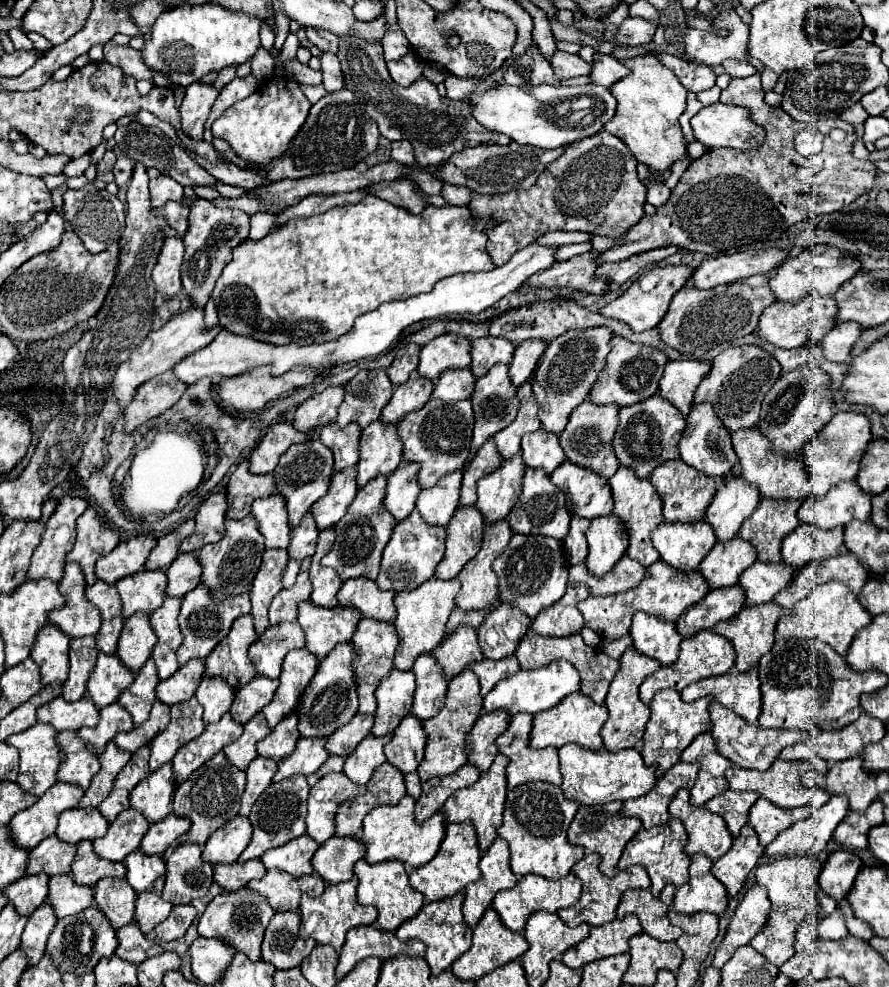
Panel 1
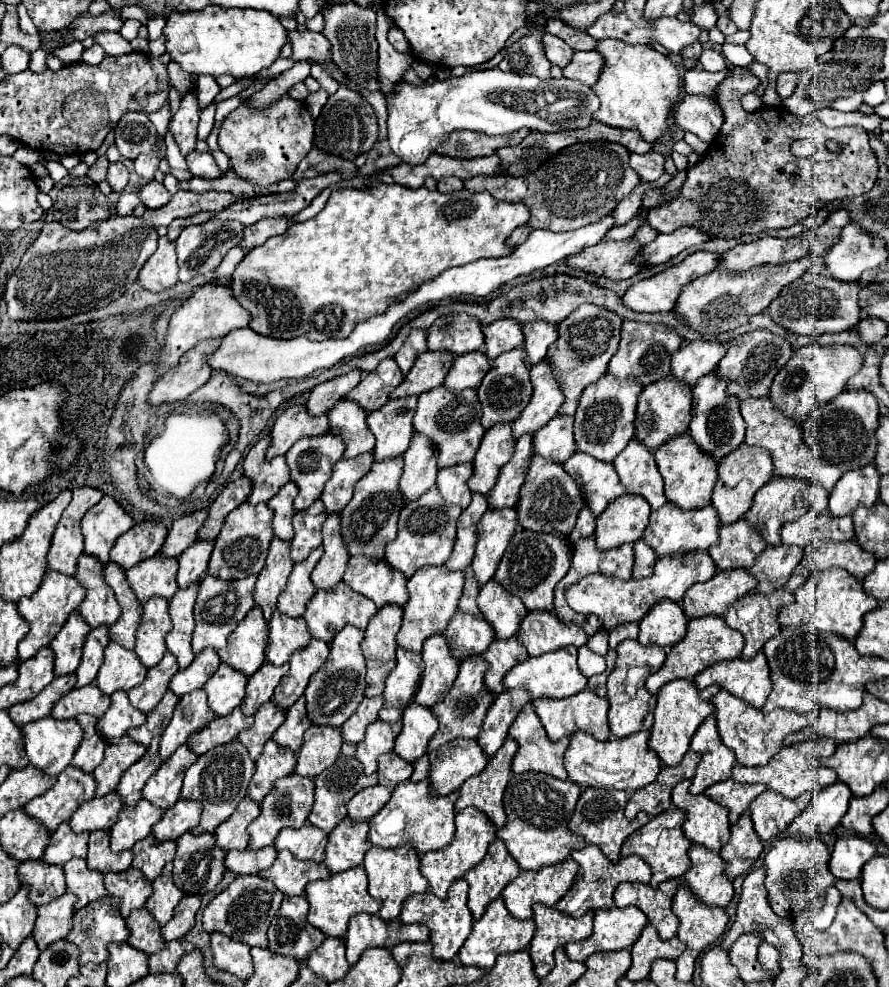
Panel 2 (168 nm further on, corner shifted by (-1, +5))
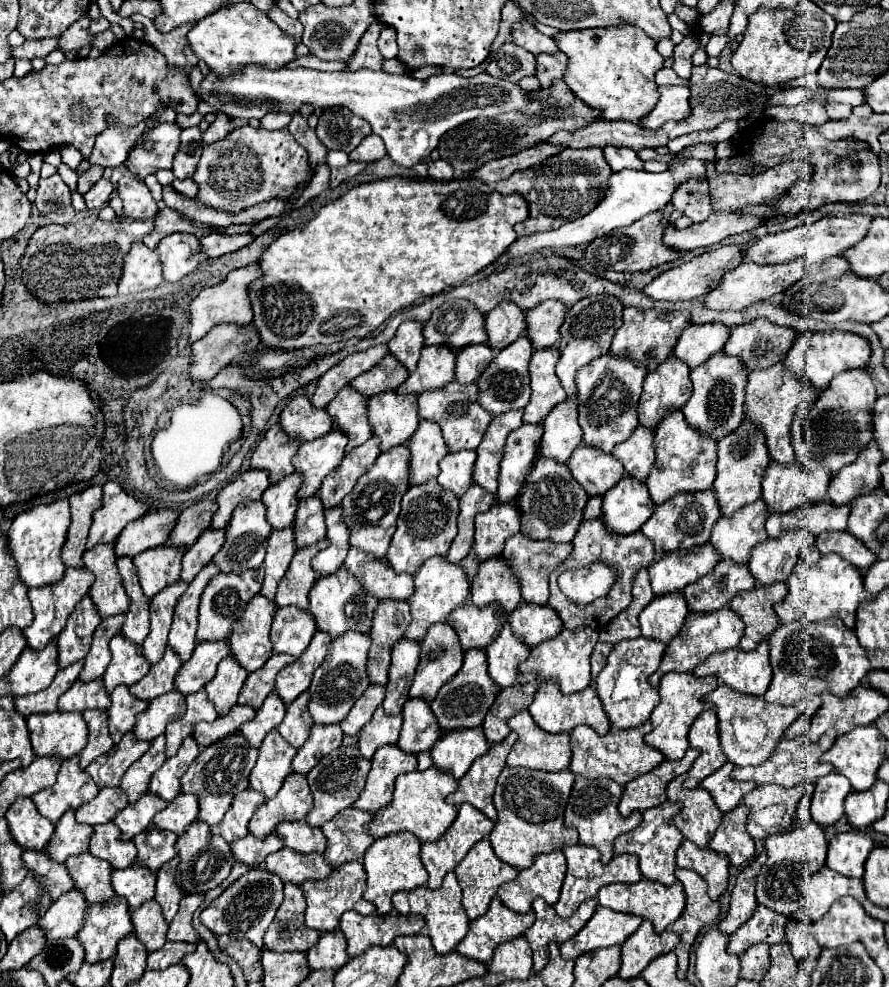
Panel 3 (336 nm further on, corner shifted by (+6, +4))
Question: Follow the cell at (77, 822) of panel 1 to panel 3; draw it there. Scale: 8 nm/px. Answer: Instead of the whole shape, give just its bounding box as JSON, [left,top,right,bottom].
[77,788,127,826]

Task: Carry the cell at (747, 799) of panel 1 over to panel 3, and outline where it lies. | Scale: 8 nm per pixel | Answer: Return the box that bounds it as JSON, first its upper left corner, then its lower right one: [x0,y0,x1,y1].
[699,762,757,814]

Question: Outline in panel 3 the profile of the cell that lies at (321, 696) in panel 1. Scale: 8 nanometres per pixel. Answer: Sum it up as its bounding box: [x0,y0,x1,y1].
[309,630,371,724]

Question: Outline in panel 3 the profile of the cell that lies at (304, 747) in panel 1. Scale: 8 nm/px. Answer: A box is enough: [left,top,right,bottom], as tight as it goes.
[291,724,343,774]

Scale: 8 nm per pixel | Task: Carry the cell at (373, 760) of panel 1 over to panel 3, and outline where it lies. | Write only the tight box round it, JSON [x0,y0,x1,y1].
[359,706,403,760]

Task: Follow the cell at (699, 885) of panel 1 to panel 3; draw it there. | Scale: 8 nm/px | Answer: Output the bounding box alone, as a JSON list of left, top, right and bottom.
[677,840,729,900]

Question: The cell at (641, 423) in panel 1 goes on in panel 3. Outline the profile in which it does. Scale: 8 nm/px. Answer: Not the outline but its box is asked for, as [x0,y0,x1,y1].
[637,356,691,428]

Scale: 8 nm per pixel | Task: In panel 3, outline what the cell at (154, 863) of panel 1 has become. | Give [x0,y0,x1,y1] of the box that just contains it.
[133,826,177,872]

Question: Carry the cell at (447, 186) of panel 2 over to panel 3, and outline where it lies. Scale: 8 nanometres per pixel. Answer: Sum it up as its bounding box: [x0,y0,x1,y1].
[429,160,453,182]

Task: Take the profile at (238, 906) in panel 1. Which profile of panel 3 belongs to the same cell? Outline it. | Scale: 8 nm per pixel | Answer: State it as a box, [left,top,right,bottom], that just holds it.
[201,868,283,948]

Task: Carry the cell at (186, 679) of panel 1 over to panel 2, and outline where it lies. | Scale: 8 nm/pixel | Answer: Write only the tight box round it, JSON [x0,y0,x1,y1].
[170,649,220,697]

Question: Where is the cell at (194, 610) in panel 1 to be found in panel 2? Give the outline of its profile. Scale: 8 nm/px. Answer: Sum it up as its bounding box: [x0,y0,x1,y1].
[192,575,256,653]

